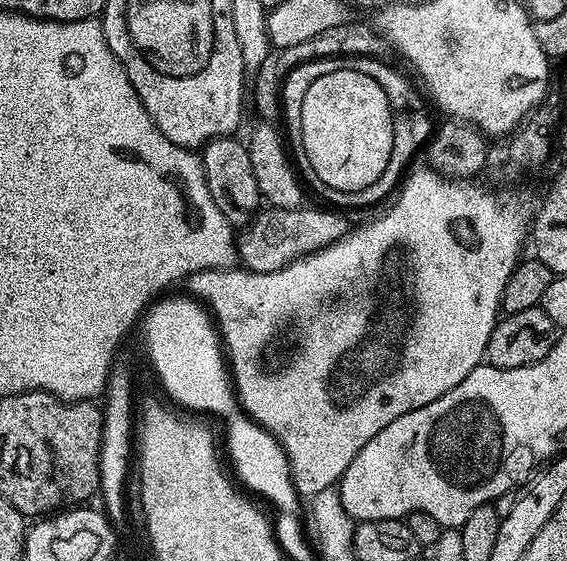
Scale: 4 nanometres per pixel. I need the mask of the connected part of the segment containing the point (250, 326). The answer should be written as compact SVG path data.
M423 168L418 170L417 173L409 172L407 174L407 177L409 176L408 182L406 182L406 177L406 180L403 182L403 185L405 184L404 190L402 190L402 185L402 188L399 190L399 193L401 192L400 198L393 203L392 209L386 210L381 217L374 218L369 225L364 225L361 229L353 228L342 240L334 242L333 245L326 246L325 249L319 249L317 253L312 253L308 257L299 257L298 260L291 261L289 265L273 273L252 273L249 269L243 267L233 267L230 269L203 269L202 272L193 273L191 277L187 278L187 292L192 297L203 302L215 320L220 340L223 341L223 348L226 350L227 363L230 366L231 372L231 382L235 386L236 395L239 398L241 407L257 424L263 425L264 428L280 441L280 445L289 459L289 467L292 469L292 481L296 485L301 498L311 499L322 491L333 488L339 482L341 475L346 471L346 467L350 467L350 463L354 463L354 455L358 455L358 451L362 451L362 447L366 447L366 443L370 443L370 439L374 439L374 435L378 435L378 431L382 431L382 427L386 427L386 423L394 423L394 419L398 419L398 415L406 415L410 411L426 407L426 403L434 403L434 399L446 395L446 391L458 387L458 383L462 383L462 379L466 379L466 375L470 375L470 371L474 371L477 365L485 360L488 352L488 340L502 313L502 302L504 300L506 285L522 257L522 254L520 254L520 244L523 241L525 244L526 238L530 233L530 213L528 215L527 211L524 210L524 205L520 202L520 197L516 193L491 193L484 185L472 185L476 183L473 183L471 180L444 177L431 168Z

